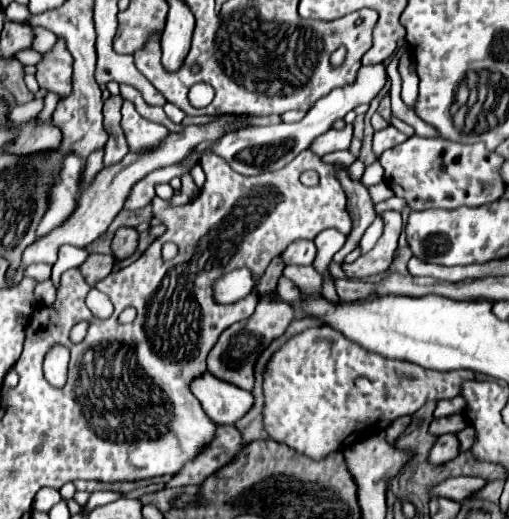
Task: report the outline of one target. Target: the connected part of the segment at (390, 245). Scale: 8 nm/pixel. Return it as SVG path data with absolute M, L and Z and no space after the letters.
M381 212L385 230L377 240L375 248L363 256L359 256L353 264L343 264L343 272L347 278L369 278L385 272L393 262L393 252L397 250L397 240L401 234L401 214L399 212Z

